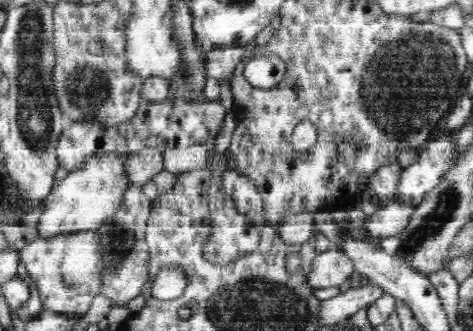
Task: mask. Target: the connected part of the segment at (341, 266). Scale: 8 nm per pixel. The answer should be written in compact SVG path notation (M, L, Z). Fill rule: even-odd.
M335 246L319 253L312 261L308 284L315 289L340 287L355 272L351 259Z

